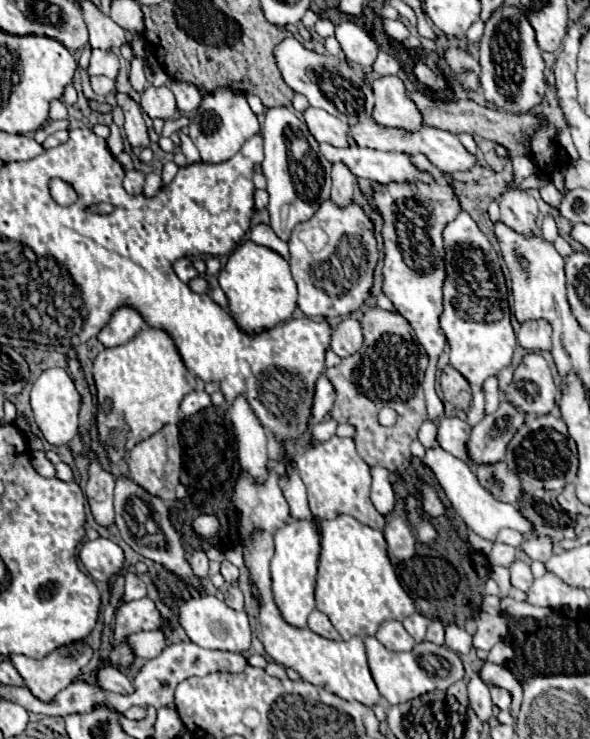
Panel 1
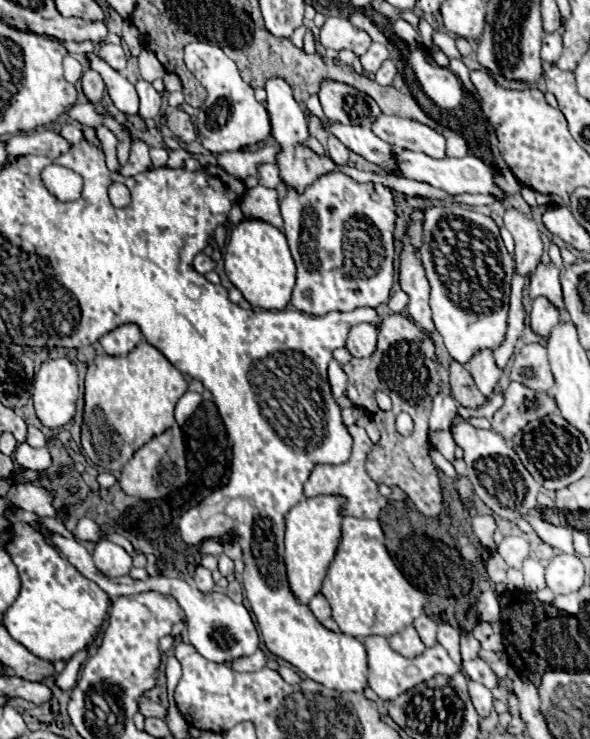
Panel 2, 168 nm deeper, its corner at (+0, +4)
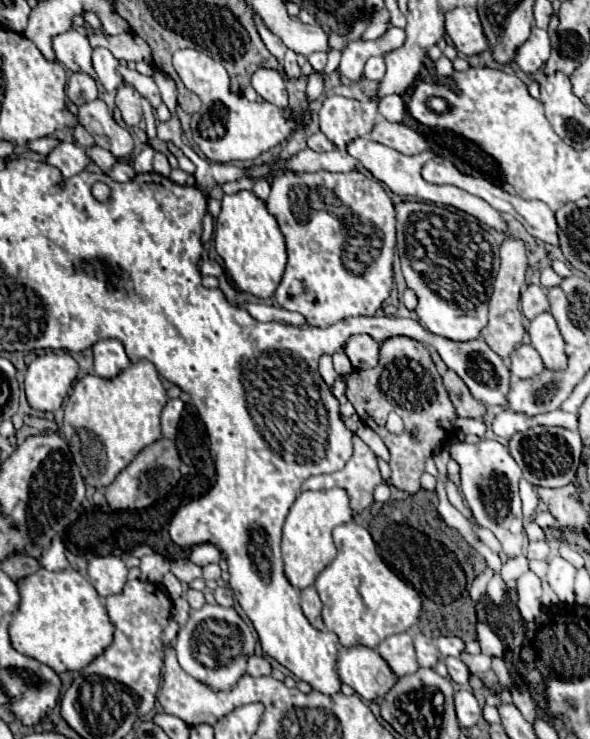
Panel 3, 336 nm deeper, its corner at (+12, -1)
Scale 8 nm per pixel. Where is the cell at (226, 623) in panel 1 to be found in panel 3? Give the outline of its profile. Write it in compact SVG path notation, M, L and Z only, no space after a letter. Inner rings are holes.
M204 604L200 610L194 610L186 626L178 630L174 650L178 654L180 666L190 676L206 682L214 690L230 690L244 674L246 660L254 654L254 644L256 642L252 630L234 608L224 608L220 604Z

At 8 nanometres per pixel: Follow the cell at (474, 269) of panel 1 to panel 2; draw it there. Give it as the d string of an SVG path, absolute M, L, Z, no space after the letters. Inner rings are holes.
M436 205L424 209L424 233L420 259L426 271L426 279L430 283L430 307L436 331L442 335L448 353L458 363L468 363L470 357L478 349L496 349L506 335L506 319L508 319L508 297L510 297L510 281L514 259L506 251L504 241L500 237L498 225L468 207L460 205Z

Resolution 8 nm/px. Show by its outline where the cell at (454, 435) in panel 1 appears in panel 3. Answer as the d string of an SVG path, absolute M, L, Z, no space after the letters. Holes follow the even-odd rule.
M480 440L480 444L452 444L450 446L452 460L460 466L460 490L468 508L472 510L476 522L494 532L500 540L506 556L520 556L524 546L524 528L522 528L522 502L518 496L520 468L514 458L508 454L506 446L498 440Z

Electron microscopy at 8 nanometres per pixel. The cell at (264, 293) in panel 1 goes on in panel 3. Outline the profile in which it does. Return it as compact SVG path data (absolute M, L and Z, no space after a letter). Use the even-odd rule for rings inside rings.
M238 192L232 196L224 194L214 236L216 252L224 260L224 270L234 280L236 288L268 300L282 280L286 266L286 246L278 222L272 214L268 214L266 204L260 202L252 192Z

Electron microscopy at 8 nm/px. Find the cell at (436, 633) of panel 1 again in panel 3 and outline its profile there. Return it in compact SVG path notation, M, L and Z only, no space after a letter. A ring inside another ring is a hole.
M438 636L436 648L440 652L440 660L444 660L448 656L458 656L464 650L464 642L458 636Z

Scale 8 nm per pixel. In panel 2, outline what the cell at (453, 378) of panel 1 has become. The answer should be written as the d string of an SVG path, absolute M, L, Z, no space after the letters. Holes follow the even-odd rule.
M458 361L450 365L450 387L452 387L452 397L464 407L482 407L488 401L476 389L476 383L472 381L472 375L468 373L468 369Z

